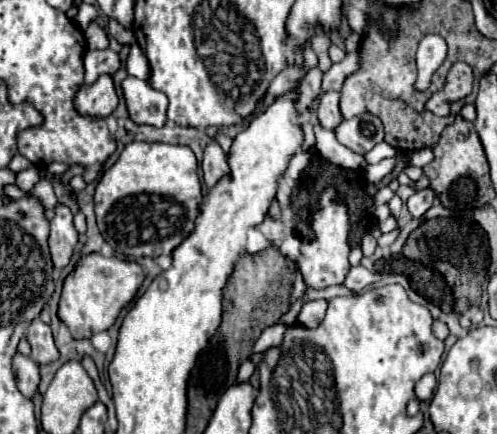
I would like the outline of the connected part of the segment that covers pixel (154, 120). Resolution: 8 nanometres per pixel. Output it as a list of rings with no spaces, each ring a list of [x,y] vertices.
[[[128,75],[122,81],[122,91],[124,91],[130,119],[134,123],[154,125],[154,127],[162,127],[166,123],[168,99],[164,93],[150,89],[148,81],[140,81]]]

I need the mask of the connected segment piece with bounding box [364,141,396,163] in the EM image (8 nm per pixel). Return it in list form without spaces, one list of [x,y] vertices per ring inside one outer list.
[[[382,141],[382,143],[374,145],[372,151],[364,153],[364,159],[366,159],[368,163],[378,163],[378,161],[382,161],[382,159],[386,159],[386,157],[394,157],[394,155],[396,155],[396,149]]]

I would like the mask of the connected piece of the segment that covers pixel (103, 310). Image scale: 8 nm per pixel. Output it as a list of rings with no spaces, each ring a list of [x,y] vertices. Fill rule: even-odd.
[[[100,253],[84,255],[76,263],[76,269],[64,279],[58,317],[74,337],[92,337],[106,331],[114,325],[118,313],[136,297],[144,277],[144,269],[134,261],[104,257]]]

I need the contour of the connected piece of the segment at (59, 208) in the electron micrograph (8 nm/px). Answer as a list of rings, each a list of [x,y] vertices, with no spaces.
[[[58,203],[54,207],[56,215],[50,221],[50,255],[54,261],[54,267],[66,267],[70,257],[72,257],[72,249],[78,243],[78,231],[74,227],[74,213]]]

